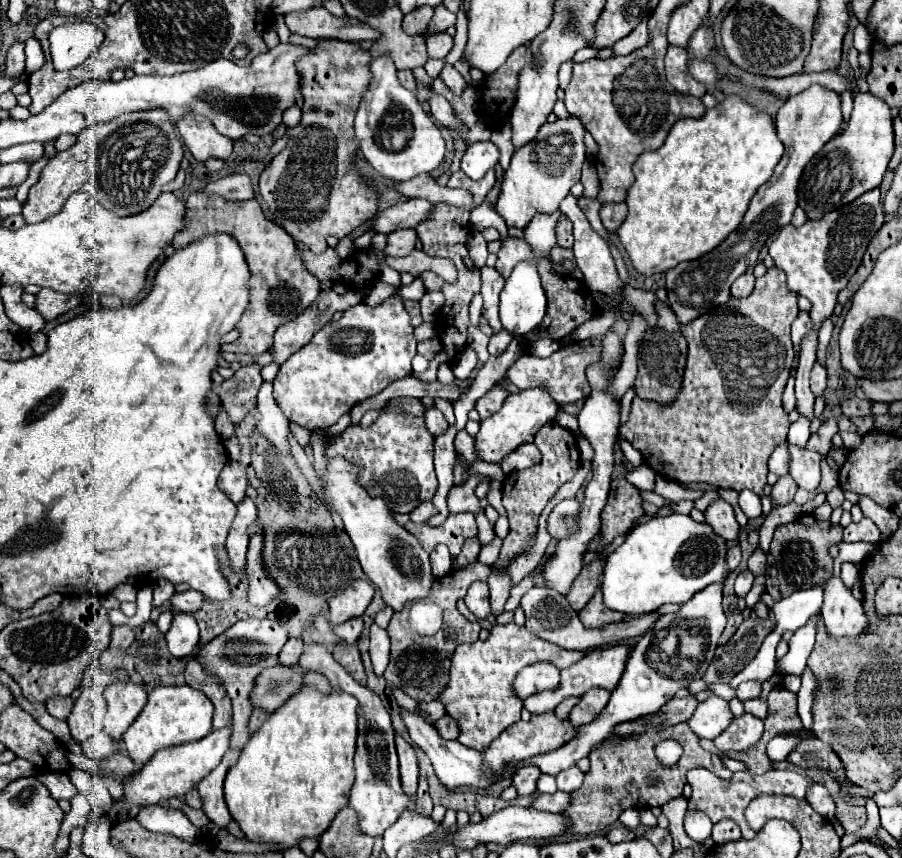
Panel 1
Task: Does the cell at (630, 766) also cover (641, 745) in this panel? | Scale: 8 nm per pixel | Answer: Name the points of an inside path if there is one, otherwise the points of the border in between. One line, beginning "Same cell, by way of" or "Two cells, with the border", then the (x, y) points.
Same cell, by way of (632, 756)

